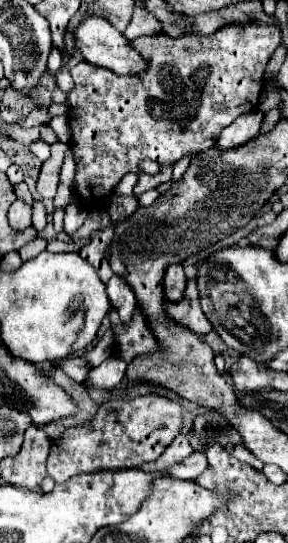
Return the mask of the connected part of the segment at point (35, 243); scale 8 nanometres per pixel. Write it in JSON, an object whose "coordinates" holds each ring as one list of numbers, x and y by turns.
{"coordinates":[[33,239,31,243,27,243,27,245,23,245,21,249,19,249,19,255,21,255,21,259,23,261,29,261,31,257,35,257,35,255,39,255,43,249,47,247,47,241,45,239]]}

